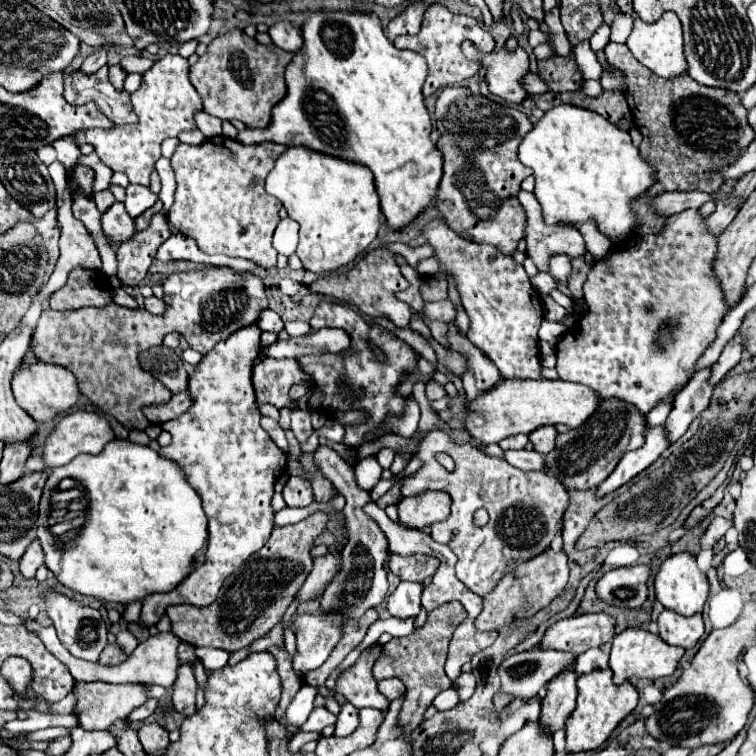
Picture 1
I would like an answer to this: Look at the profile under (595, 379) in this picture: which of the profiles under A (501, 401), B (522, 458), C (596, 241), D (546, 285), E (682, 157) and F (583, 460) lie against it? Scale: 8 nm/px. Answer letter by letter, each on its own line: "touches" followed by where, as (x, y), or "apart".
A: touches (583, 384)
B: apart
C: touches (607, 255)
D: apart
E: touches (648, 233)
F: touches (624, 402)

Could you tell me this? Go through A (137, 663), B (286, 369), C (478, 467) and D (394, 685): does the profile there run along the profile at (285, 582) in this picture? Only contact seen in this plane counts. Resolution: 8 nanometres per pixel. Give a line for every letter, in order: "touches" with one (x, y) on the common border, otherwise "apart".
A: touches (175, 635)
B: apart
C: apart
D: apart

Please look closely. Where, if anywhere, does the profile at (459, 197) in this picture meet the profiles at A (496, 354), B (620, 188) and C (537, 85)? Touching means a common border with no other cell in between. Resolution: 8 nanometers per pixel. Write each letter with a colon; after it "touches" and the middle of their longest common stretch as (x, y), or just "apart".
A: touches (474, 241)
B: touches (518, 148)
C: apart

